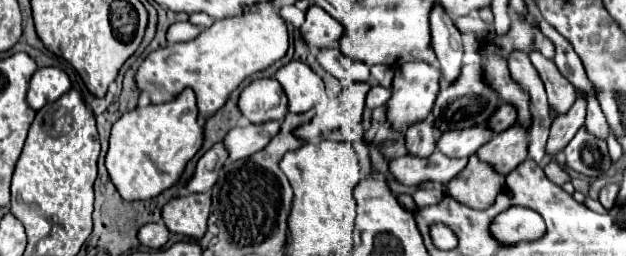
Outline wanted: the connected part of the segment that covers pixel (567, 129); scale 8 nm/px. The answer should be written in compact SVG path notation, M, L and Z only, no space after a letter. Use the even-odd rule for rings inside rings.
M578 93L576 101L572 105L572 109L564 115L558 115L552 121L550 127L550 137L548 137L548 145L546 145L546 153L548 155L558 155L562 151L562 147L566 147L566 143L576 135L576 131L584 125L586 119L586 95Z

